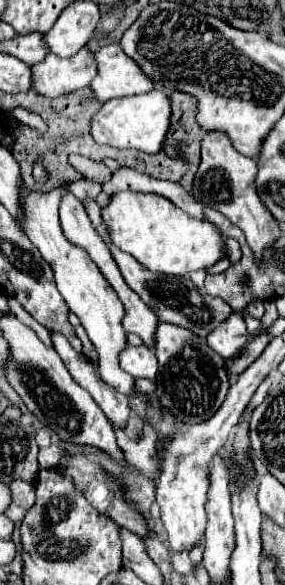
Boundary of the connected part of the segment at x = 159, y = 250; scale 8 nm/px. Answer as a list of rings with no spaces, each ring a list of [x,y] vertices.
[[[116,193],[108,207],[102,209],[102,219],[110,227],[112,243],[132,255],[150,271],[182,277],[196,269],[208,269],[220,259],[228,257],[226,235],[208,219],[196,219],[156,193]]]

